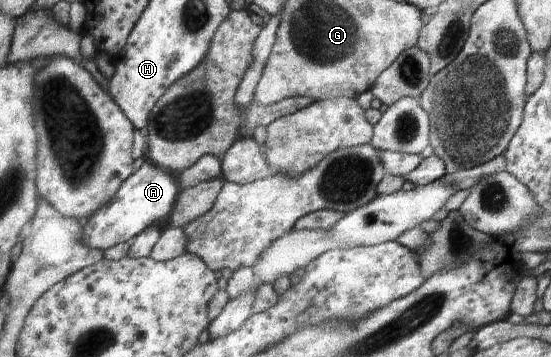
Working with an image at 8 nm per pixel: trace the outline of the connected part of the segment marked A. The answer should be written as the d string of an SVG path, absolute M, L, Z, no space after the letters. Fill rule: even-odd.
M145 157L145 163L139 167L137 173L133 173L120 189L116 196L100 208L91 218L85 219L83 223L84 245L93 250L104 250L126 242L131 237L137 237L141 232L151 226L151 223L161 223L169 215L169 211L175 205L177 197L177 185L175 181L159 167Z

